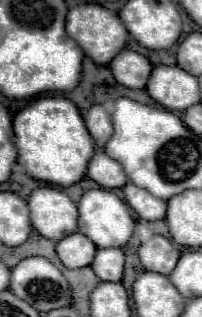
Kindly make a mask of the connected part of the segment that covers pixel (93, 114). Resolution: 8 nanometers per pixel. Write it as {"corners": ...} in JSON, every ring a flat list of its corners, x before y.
{"corners":[[100,104,92,106,84,114,84,122,86,122,86,128,88,128,90,136,94,138,96,146,102,148,108,142,108,138,112,136,112,122,110,122,110,116,106,114,106,110]]}

